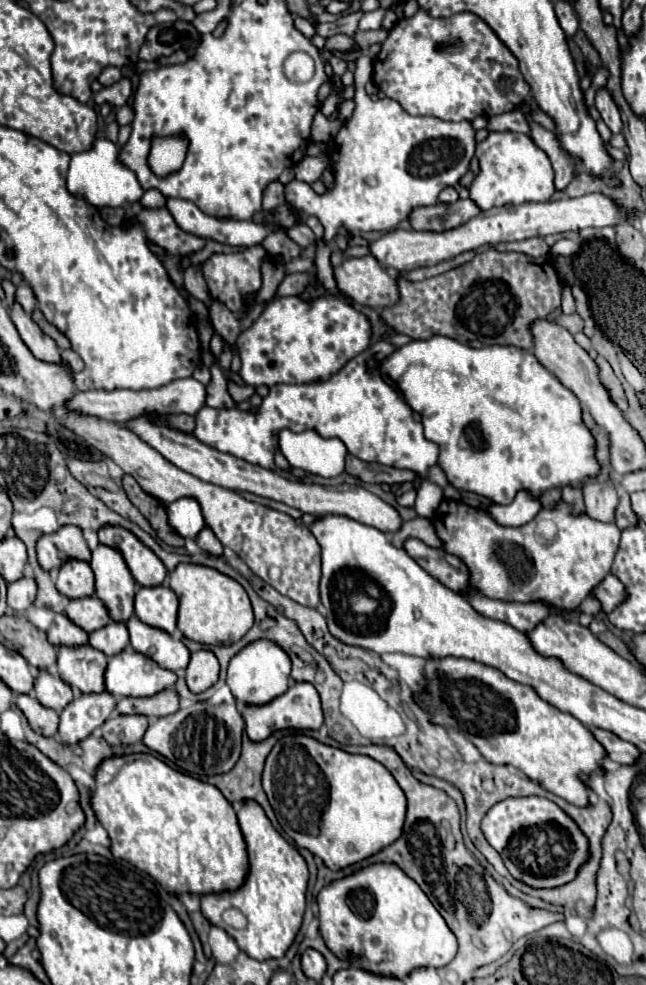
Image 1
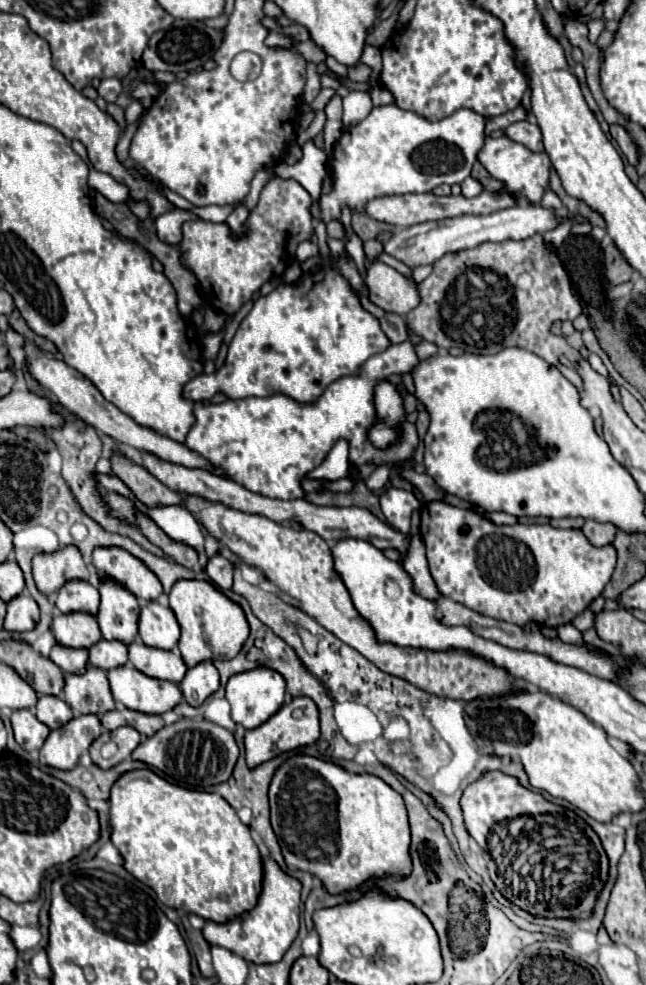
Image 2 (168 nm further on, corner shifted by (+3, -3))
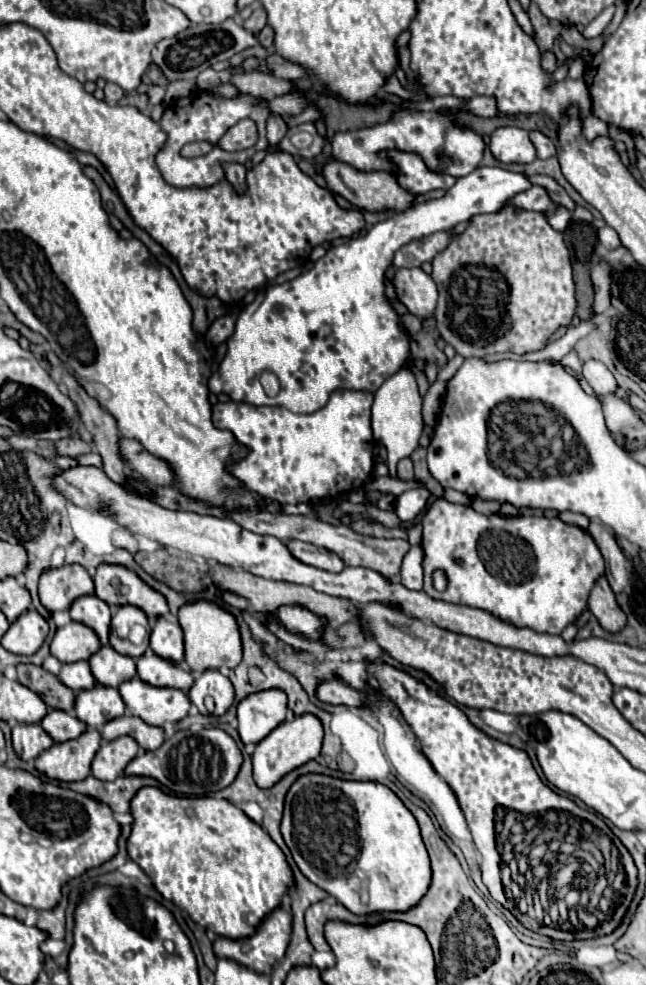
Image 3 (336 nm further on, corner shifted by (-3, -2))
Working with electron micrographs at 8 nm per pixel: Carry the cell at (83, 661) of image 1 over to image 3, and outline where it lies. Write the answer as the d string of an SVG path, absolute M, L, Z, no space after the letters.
M96 683L90 691L78 693L74 713L88 727L102 727L104 723L122 717L126 707L114 687L102 687Z

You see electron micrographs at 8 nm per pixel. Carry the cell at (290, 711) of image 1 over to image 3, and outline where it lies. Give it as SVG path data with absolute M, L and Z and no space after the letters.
M300 715L290 723L278 725L268 737L264 737L252 755L254 763L254 781L260 789L270 789L274 787L284 775L288 775L292 769L302 767L310 759L316 759L320 755L322 747L322 723L314 715Z

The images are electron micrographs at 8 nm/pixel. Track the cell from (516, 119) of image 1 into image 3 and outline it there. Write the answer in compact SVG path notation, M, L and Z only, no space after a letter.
M532 131L532 133L530 133L530 139L532 139L532 143L534 143L534 147L536 147L536 155L538 155L540 159L548 159L548 157L556 155L556 145L554 145L554 141L548 139L546 135L542 135L540 131Z

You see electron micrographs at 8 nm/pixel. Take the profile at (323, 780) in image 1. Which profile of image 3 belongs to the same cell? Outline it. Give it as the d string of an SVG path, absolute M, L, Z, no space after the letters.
M302 775L286 795L282 837L300 871L354 915L374 915L384 911L404 913L420 903L432 881L430 859L414 815L382 783Z

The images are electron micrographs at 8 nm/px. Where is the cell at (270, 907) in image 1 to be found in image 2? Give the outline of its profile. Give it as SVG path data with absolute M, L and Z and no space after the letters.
M270 856L262 858L264 866L264 876L262 876L262 892L258 896L258 902L252 910L244 912L242 916L228 920L228 922L212 922L206 920L202 932L204 938L210 944L224 946L238 954L240 958L254 962L254 964L272 964L280 962L286 950L292 946L294 938L298 936L298 926L300 926L300 890L302 884L298 878L288 876L276 860Z

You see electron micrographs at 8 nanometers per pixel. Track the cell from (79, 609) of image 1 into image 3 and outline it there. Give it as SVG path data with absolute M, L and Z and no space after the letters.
M70 621L68 625L56 631L50 643L50 653L60 663L74 663L74 661L90 659L100 647L102 645L90 627Z

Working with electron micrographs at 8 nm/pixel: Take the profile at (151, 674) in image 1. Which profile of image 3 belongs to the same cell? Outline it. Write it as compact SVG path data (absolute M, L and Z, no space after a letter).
M138 677L122 683L118 691L126 703L128 713L140 717L144 723L154 727L162 727L166 721L182 721L192 705L184 691L152 687Z

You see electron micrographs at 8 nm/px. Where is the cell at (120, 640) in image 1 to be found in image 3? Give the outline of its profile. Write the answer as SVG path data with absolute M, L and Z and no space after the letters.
M110 645L102 647L90 657L94 679L104 687L120 687L126 679L136 677L136 663L128 655L118 655Z

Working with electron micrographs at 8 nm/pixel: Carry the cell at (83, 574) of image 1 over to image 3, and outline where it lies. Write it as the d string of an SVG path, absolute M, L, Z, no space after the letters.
M84 595L82 599L76 599L70 607L70 617L86 627L90 627L102 645L108 645L108 631L110 631L110 607L102 603L96 595Z

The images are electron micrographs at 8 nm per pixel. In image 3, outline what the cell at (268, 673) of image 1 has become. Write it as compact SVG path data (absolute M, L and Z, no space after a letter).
M260 691L238 703L238 733L244 745L260 743L286 719L286 695L282 691Z

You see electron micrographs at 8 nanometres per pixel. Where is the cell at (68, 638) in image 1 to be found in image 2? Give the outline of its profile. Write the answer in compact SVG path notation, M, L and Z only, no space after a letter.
M54 644L50 652L50 660L62 668L66 674L68 672L84 672L88 664L88 650L86 648L66 648L62 644Z

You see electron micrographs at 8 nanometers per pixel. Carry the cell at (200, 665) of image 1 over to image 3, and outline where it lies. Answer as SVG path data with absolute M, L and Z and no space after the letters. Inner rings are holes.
M214 669L204 671L204 673L196 679L196 683L194 683L194 687L190 689L188 695L190 695L190 701L200 709L202 715L216 715L216 717L220 717L220 715L224 715L224 713L230 709L230 705L234 703L234 687L232 687L230 679L224 677L220 671L214 671ZM208 695L210 695L210 697L214 699L214 703L216 703L212 713L208 713L206 707L204 707L204 699L206 699Z

